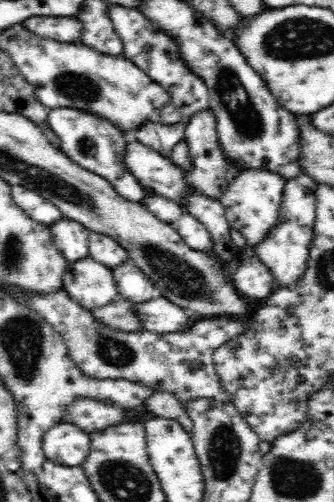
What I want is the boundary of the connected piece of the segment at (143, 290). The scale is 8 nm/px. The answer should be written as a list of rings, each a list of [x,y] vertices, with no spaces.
[[[128,261],[112,269],[116,283],[117,297],[132,304],[143,303],[162,297],[160,290],[147,275]]]

